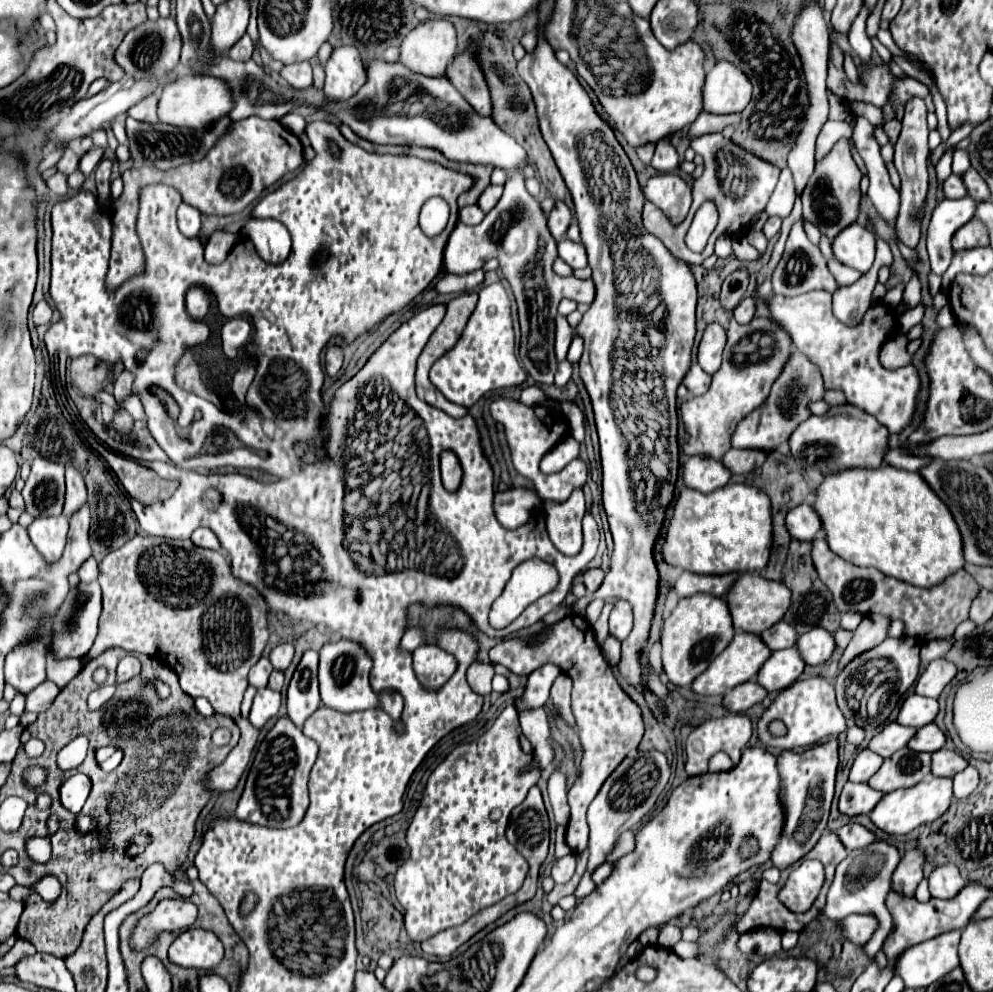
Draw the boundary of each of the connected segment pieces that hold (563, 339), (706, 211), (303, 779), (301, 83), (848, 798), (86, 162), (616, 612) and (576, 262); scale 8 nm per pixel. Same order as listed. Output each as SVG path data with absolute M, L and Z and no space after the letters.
M558 315L556 317L556 357L558 357L558 361L566 359L572 337L574 337L574 329L568 325L566 317Z
M712 201L702 203L702 207L696 211L694 221L692 221L690 229L688 229L686 245L688 245L692 251L702 251L702 249L706 247L706 241L708 241L710 233L712 233L714 227L716 227L716 221L718 221L716 205L714 205Z
M280 717L258 745L256 757L248 771L236 817L242 821L286 829L302 821L308 809L308 773L316 761L318 745L306 737L288 717Z
M308 61L286 65L280 73L292 87L296 89L308 89L312 87L312 65Z
M846 783L840 795L840 811L846 815L870 813L884 793L872 789L868 783Z
M90 149L82 159L80 159L80 171L84 173L84 177L88 177L92 171L94 171L94 167L100 163L100 159L102 159L102 153L104 153L104 149Z
M616 601L614 609L610 613L610 633L618 639L624 641L632 629L632 607L626 601Z
M562 239L558 243L558 255L562 261L566 261L572 269L580 269L586 267L586 249L582 243L572 243L570 239Z

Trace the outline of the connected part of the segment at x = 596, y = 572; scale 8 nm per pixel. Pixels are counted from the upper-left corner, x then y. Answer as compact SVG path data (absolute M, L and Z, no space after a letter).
M586 569L584 571L584 585L588 593L594 593L604 581L604 571L602 569Z

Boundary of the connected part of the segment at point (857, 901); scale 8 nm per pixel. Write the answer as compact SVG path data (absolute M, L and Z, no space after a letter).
M882 839L870 843L864 849L850 851L848 857L842 863L838 863L834 881L826 895L826 905L822 909L822 917L826 917L826 919L842 919L850 913L868 913L868 911L878 917L878 929L868 939L868 943L862 947L870 961L874 961L874 957L880 951L880 947L890 931L890 925L892 925L890 923L892 917L884 905L884 899L886 899L886 893L890 891L890 877L898 865L900 857L902 857L902 853L898 851L898 847L890 845L888 841L882 841Z

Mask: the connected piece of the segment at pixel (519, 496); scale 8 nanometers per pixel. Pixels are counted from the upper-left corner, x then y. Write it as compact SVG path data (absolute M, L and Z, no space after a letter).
M508 489L494 495L494 511L502 527L518 529L532 517L532 511L540 505L536 493L526 489Z

